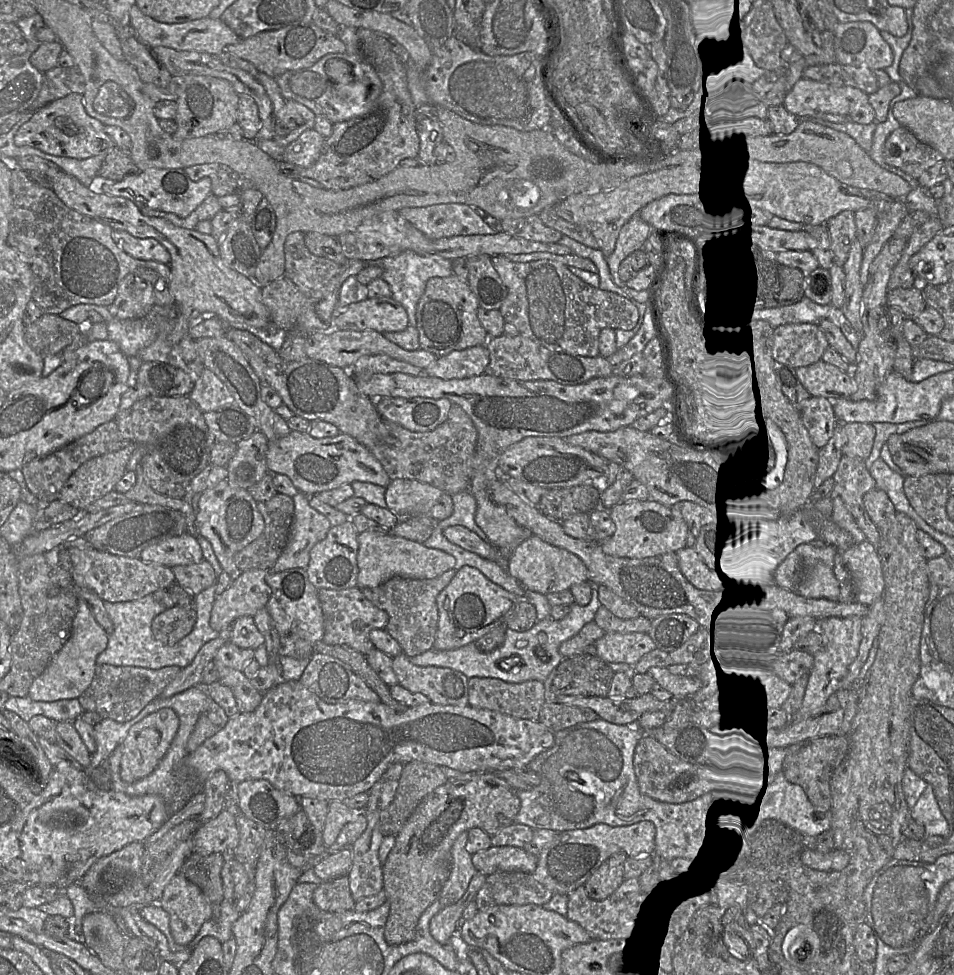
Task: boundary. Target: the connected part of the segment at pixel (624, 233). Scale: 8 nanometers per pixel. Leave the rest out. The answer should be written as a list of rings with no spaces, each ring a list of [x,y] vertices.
[[[635,214],[621,229],[613,253],[606,258],[612,278],[616,281],[628,282],[627,277],[621,276],[621,262],[636,250],[644,248],[652,233],[652,227],[639,214]]]

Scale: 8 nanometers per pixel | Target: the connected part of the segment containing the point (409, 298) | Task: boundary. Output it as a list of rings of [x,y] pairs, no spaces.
[[[410,250],[403,251],[396,256],[366,262],[366,264],[376,264],[382,268],[383,272],[380,278],[390,286],[391,297],[405,308],[411,326],[416,326],[416,308],[424,293],[427,281],[434,277],[453,275],[451,260],[438,255],[419,255]]]

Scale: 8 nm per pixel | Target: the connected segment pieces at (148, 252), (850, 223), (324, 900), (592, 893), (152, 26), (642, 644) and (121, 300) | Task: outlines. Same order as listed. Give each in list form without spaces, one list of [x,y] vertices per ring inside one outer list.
[[[113,230],[113,240],[120,249],[135,259],[152,260],[167,265],[171,262],[169,252],[155,239],[140,239],[124,230]]]
[[[845,210],[830,218],[825,224],[830,238],[833,264],[843,267],[851,246],[856,240],[854,212]]]
[[[348,876],[322,881],[313,893],[316,906],[327,912],[353,910],[355,901],[351,895]]]
[[[624,853],[613,854],[605,860],[584,884],[588,897],[596,901],[609,898],[623,883]]]
[[[136,4],[131,7],[129,15],[130,24],[138,39],[151,49],[163,46],[178,51],[196,51],[217,56],[225,51],[227,46],[241,41],[241,38],[220,18],[205,17],[183,23],[162,23],[142,13]]]
[[[605,633],[593,645],[596,654],[605,663],[625,663],[635,666],[642,657],[658,649],[648,633]]]
[[[128,274],[120,283],[114,303],[107,307],[113,316],[118,319],[140,319],[145,317],[155,306],[153,278],[142,279],[139,276]]]

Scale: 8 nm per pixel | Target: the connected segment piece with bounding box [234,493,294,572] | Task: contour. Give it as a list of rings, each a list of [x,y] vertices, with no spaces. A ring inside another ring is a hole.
[[[277,493],[271,499],[257,502],[264,520],[262,534],[235,555],[241,572],[250,569],[271,570],[283,552],[294,516],[293,498]]]

